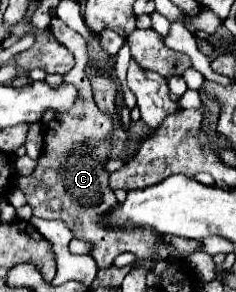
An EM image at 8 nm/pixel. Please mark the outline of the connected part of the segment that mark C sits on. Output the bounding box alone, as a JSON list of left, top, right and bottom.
[16,19,158,269]

